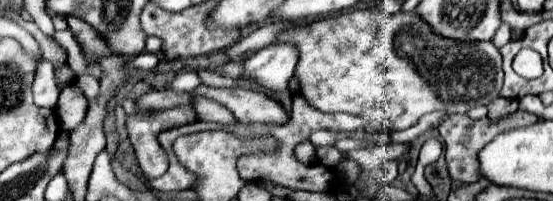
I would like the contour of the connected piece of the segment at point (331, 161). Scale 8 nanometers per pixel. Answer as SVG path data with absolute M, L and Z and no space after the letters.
M318 146L316 154L319 161L330 168L337 166L338 162L340 163L342 159L345 159L345 154L342 155L338 149L332 146Z

